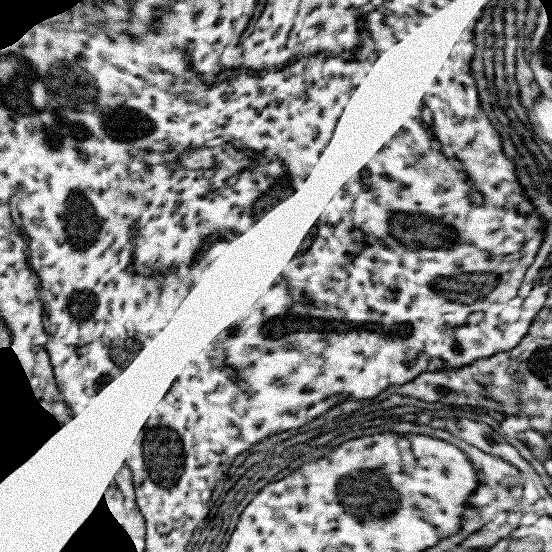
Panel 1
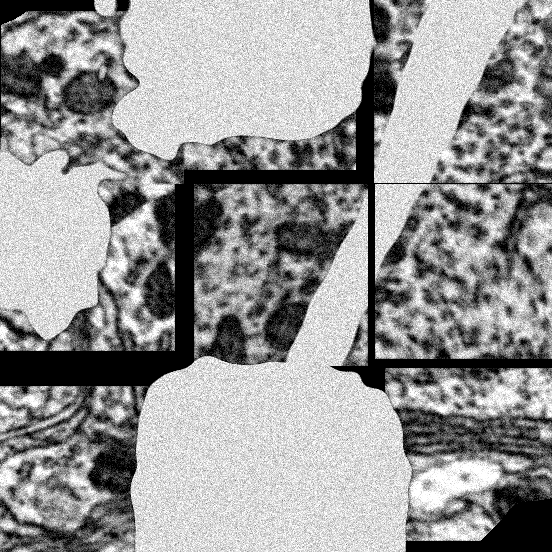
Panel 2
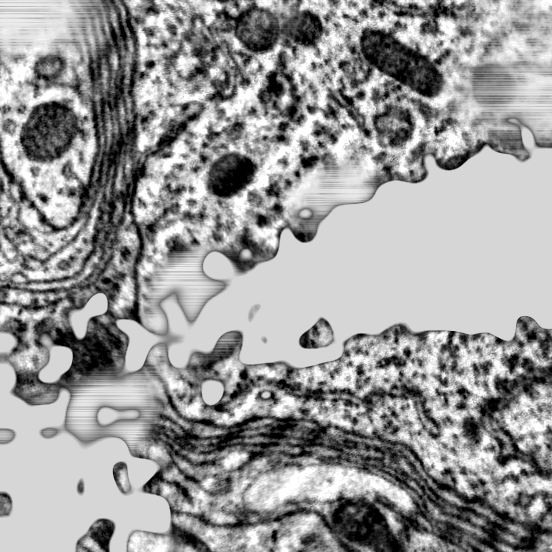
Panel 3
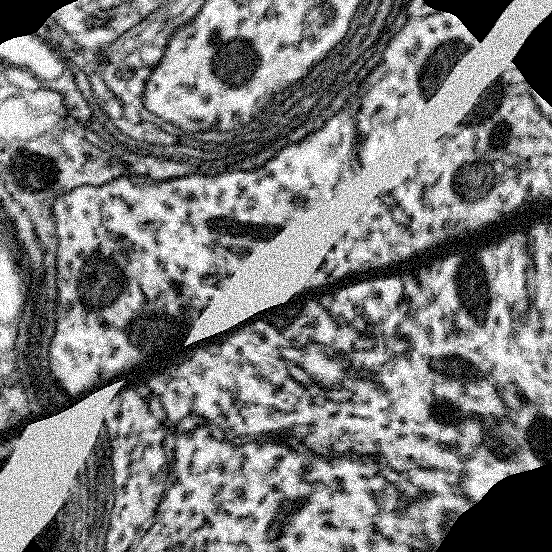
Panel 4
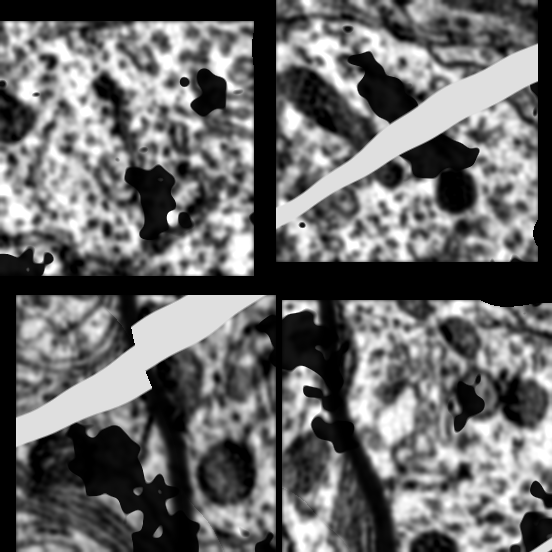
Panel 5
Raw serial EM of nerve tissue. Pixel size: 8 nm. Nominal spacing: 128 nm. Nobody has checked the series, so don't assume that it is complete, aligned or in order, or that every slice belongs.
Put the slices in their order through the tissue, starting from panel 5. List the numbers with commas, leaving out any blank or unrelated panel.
5, 3, 2, 1, 4

